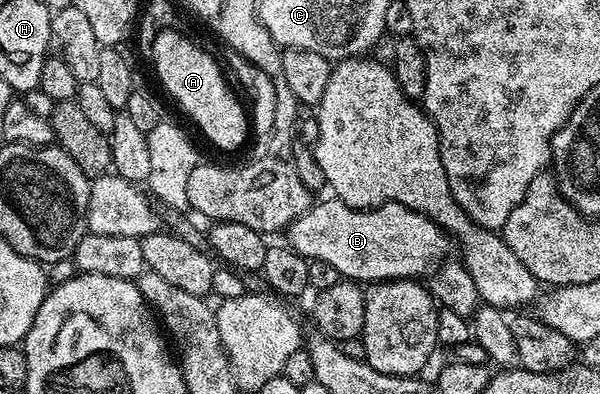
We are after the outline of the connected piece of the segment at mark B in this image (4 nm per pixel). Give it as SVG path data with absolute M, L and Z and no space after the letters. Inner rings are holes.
M328 197L325 203L313 202L312 207L306 213L302 213L302 217L298 217L287 227L287 235L287 246L296 250L304 259L326 261L329 265L334 265L334 269L338 269L341 277L359 281L364 285L383 283L386 279L419 280L435 272L436 268L445 262L447 255L444 254L448 251L448 243L450 247L449 236L437 223L416 211L411 211L401 203L386 203L383 207L375 209L361 209L346 205L335 197Z

